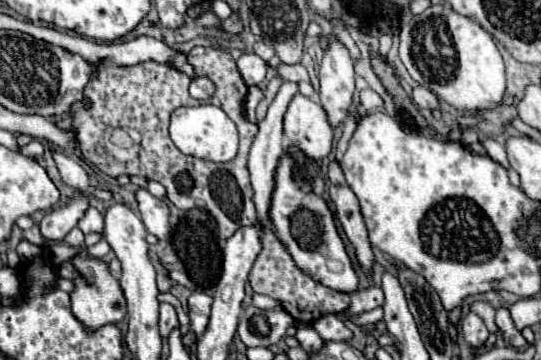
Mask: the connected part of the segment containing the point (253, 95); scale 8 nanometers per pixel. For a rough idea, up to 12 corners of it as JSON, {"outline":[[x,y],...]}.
{"outline":[[249,87],[245,99],[245,117],[249,123],[257,123],[255,107],[263,99],[259,87]]}

